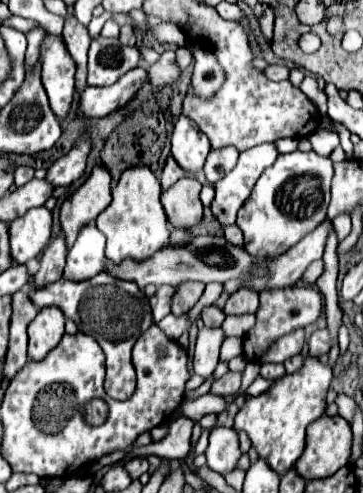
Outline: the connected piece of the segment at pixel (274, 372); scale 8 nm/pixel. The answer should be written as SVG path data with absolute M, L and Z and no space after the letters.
M262 364L262 368L260 368L260 376L266 380L274 380L284 374L286 374L286 370L282 364Z

